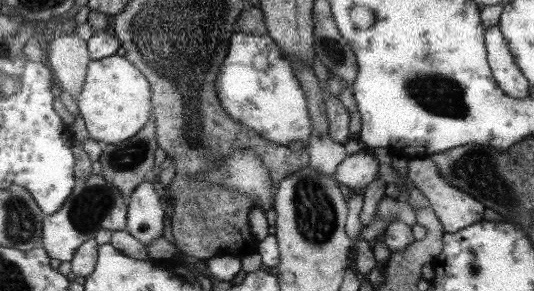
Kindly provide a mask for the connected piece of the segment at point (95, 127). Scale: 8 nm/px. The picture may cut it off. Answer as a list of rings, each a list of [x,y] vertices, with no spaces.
[[[118,54],[110,55],[104,59],[92,60],[87,84],[78,105],[92,138],[117,144],[134,137],[148,123],[152,111],[150,85],[133,62]]]

